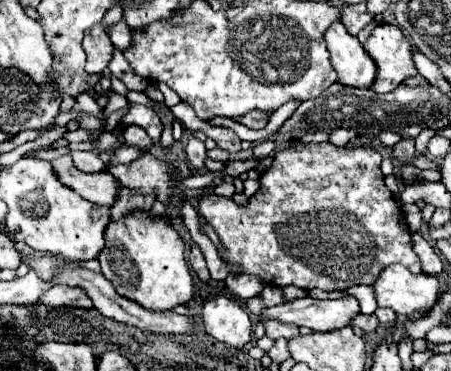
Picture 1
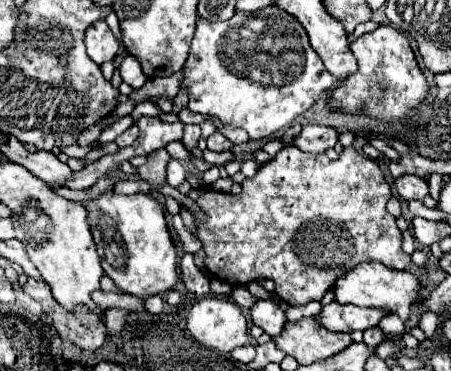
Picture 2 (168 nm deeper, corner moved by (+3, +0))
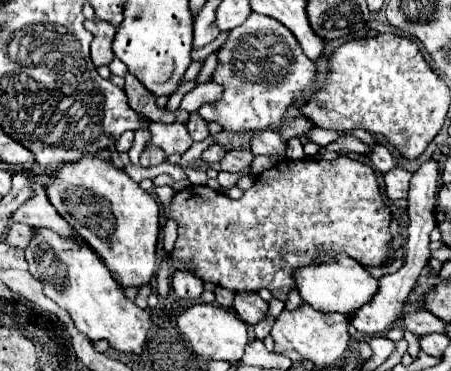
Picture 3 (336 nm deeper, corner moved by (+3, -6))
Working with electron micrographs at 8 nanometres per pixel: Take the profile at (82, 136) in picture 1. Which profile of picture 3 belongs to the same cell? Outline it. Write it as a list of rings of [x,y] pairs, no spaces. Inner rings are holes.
[[[229,31],[220,32],[219,36],[211,43],[205,45],[203,48],[193,50],[191,52],[192,60],[205,60],[212,52],[216,51],[227,40]]]

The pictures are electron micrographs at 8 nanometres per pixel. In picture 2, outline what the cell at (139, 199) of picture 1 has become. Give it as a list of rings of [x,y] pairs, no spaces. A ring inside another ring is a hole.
[[[155,150],[147,156],[147,162],[137,168],[137,178],[139,180],[145,180],[149,182],[153,188],[161,186],[165,182],[165,170],[167,170],[167,164],[169,164],[171,156],[167,154],[167,150]]]

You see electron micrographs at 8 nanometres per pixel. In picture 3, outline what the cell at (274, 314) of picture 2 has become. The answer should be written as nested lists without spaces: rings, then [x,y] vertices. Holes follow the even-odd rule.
[[[235,292],[233,310],[241,316],[247,324],[257,324],[265,318],[269,304],[257,292]]]

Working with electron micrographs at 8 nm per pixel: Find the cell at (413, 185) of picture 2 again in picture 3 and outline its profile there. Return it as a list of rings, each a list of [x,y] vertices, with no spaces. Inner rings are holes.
[[[393,168],[393,170],[383,174],[383,182],[385,182],[385,194],[387,194],[389,200],[407,198],[411,172],[407,172],[403,168]]]

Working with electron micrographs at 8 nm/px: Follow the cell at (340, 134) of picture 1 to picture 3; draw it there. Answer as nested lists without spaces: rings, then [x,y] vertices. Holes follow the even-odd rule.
[[[263,130],[263,132],[255,132],[251,136],[251,152],[255,156],[259,154],[285,154],[287,146],[281,142],[279,132],[275,130]]]

